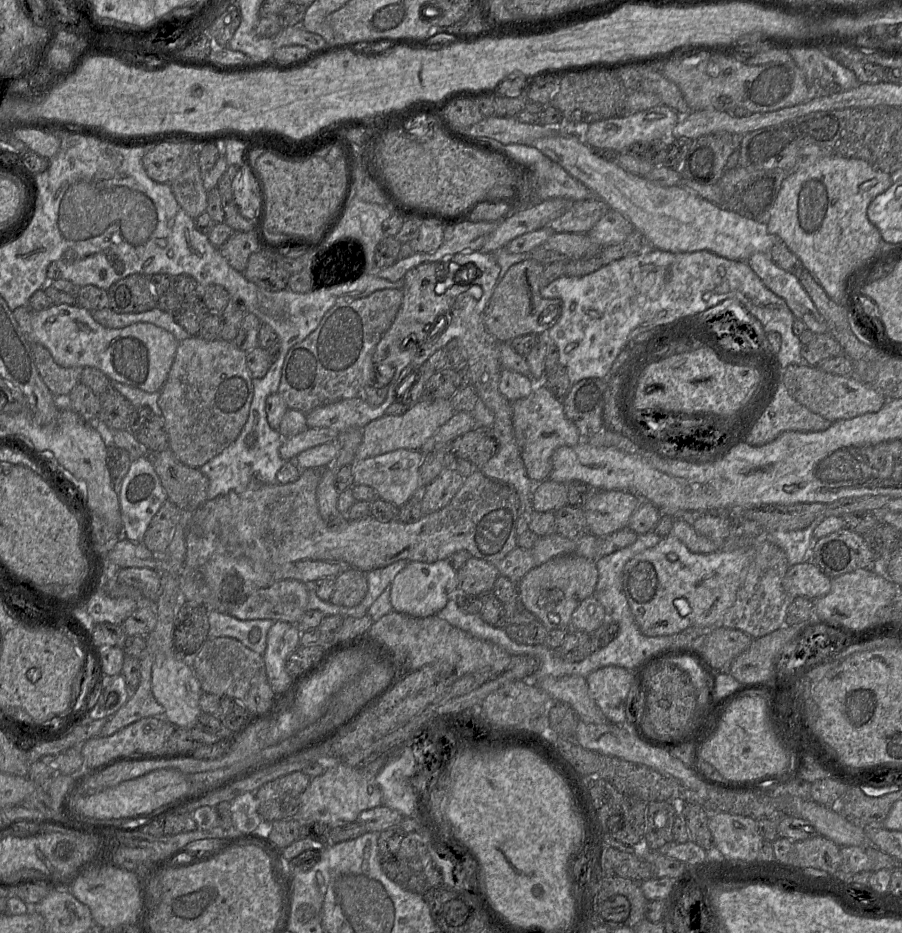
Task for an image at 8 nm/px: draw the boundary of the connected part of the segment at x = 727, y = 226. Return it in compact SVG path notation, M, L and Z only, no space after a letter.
M551 135L535 140L532 146L583 183L593 197L625 216L643 234L648 248L673 253L709 251L730 260L747 261L754 253L769 253L779 241L768 233L766 224L715 205L681 185L662 187L625 171L598 156L580 135Z

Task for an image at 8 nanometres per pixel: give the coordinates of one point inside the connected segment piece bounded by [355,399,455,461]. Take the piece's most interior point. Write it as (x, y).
(411, 430)

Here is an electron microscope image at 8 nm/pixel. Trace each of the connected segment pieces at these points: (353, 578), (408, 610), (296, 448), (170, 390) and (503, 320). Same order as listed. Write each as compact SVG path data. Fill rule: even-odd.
M345 567L335 578L330 602L337 606L354 607L364 599L367 591L366 573L355 567Z
M447 559L433 563L410 561L390 585L393 611L412 617L428 617L442 610L450 597L458 592L457 571Z
M308 428L307 430L284 439L279 453L283 460L294 461L296 456L310 448L336 442L338 433L329 428Z
M191 336L179 342L174 362L163 385L158 405L165 421L169 448L183 464L200 468L232 444L247 422L253 399L253 378L247 367L245 351L220 338L204 340Z
M527 257L512 265L494 288L484 312L484 325L498 342L509 343L512 339L525 335L545 335L556 324L561 314L561 301L546 299L540 295L540 276L545 265Z

